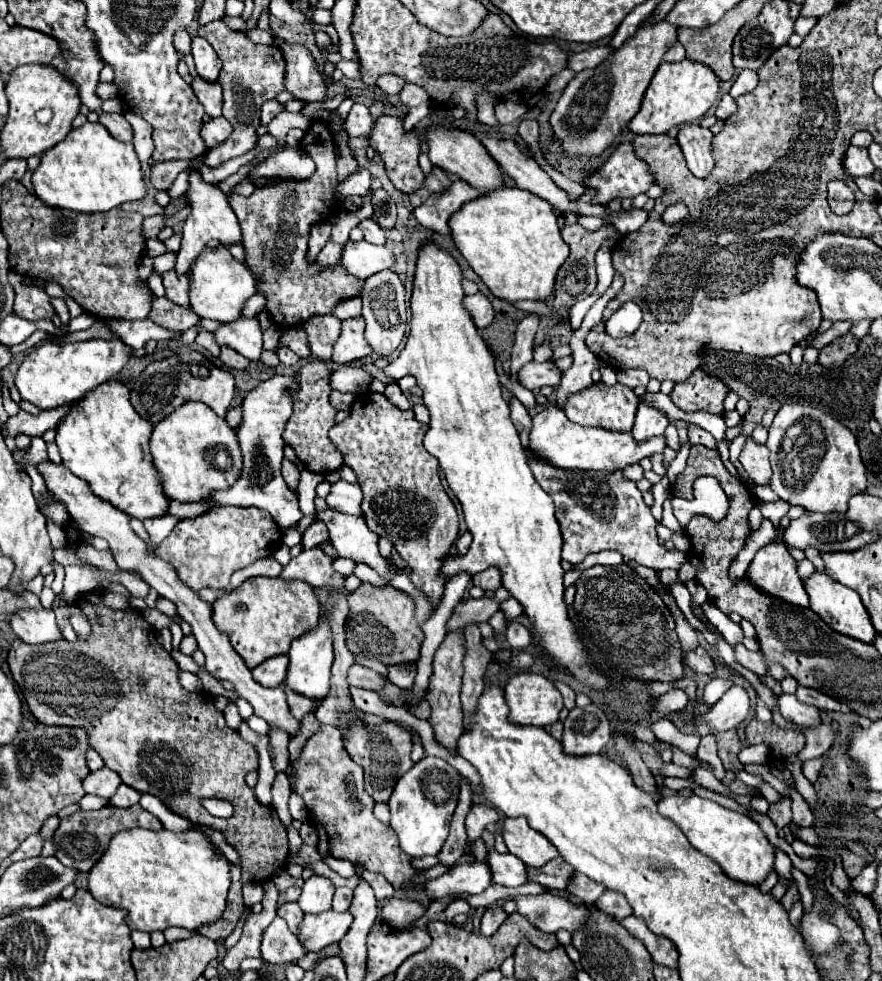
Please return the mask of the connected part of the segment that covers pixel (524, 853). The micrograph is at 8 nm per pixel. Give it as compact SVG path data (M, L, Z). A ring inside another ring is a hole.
M507 818L503 824L503 838L509 852L533 868L559 856L557 848L543 834L533 830L525 818Z

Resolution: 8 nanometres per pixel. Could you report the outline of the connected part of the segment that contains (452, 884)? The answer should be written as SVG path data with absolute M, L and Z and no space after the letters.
M461 862L461 864L455 864L453 868L449 868L447 874L427 882L427 890L431 890L431 898L441 898L441 896L447 896L447 894L461 894L461 892L481 894L489 886L491 886L491 868L489 868L487 862Z

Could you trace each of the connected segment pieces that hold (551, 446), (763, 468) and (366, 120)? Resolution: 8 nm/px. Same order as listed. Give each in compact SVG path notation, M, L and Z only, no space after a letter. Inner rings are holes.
M549 406L533 416L527 456L547 462L549 466L559 470L603 470L613 474L617 470L623 470L629 464L639 462L645 456L663 452L663 448L665 448L665 436L651 438L639 444L639 442L633 442L631 432L617 434L617 432L607 432L599 428L585 428L571 422L563 410Z
M747 440L741 456L741 466L749 474L749 478L757 486L769 486L771 482L771 466L769 466L769 450L767 446L759 446L753 440Z
M353 104L343 126L349 132L349 136L367 136L373 126L373 118L369 114L369 108L363 104Z

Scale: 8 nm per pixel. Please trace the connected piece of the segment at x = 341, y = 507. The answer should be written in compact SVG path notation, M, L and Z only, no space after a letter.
M337 480L331 486L329 496L325 498L327 504L343 514L361 514L361 488L357 484L349 484L345 480Z

